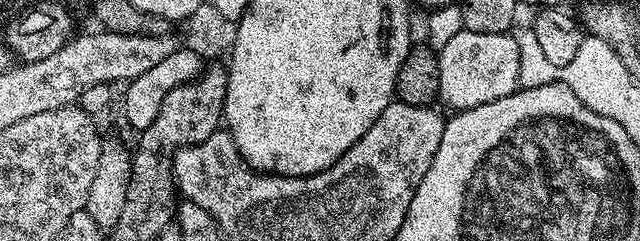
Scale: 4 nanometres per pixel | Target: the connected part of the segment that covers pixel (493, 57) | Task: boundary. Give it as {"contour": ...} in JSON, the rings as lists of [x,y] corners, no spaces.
{"contour":[[[463,29],[444,44],[437,54],[439,61],[438,97],[451,105],[451,110],[471,109],[519,88],[520,47],[517,36],[510,33],[477,33]]]}

